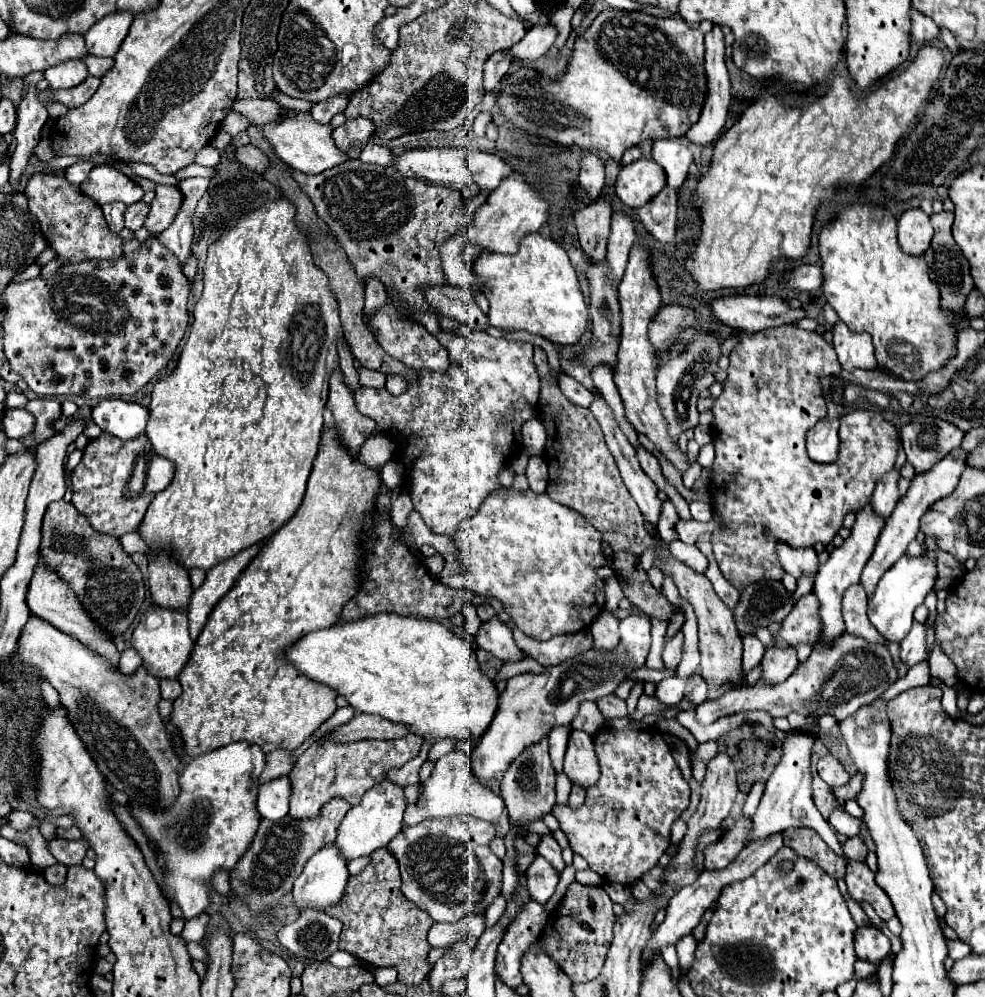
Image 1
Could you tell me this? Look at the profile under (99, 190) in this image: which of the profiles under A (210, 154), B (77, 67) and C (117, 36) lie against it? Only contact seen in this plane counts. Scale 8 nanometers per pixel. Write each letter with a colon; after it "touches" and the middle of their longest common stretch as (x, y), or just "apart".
A: apart
B: apart
C: apart

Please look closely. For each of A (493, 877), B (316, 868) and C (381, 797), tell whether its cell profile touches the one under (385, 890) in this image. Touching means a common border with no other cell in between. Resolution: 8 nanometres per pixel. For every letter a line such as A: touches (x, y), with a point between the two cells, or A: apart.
A: touches (401, 884)
B: touches (342, 895)
C: touches (378, 848)

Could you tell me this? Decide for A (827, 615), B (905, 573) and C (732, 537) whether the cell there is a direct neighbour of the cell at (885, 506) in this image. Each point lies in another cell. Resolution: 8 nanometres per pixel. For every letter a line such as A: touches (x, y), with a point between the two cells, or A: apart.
A: touches (875, 511)
B: apart
C: touches (878, 481)

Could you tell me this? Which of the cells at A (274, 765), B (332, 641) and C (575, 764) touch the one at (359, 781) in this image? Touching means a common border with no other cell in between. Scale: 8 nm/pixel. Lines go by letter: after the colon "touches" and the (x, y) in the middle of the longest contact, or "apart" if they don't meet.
A: touches (292, 767)
B: touches (418, 734)
C: apart

